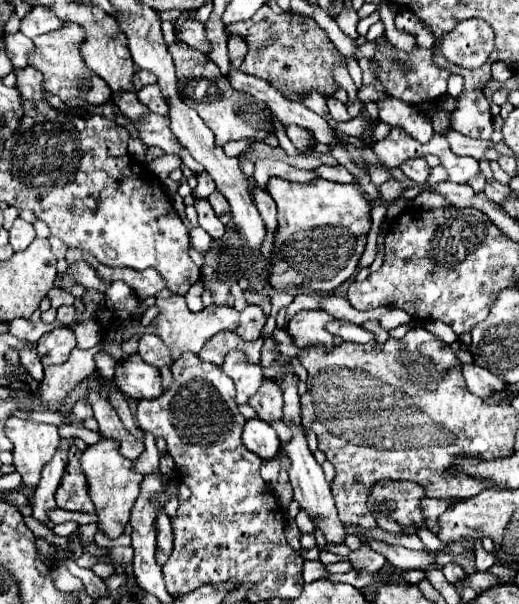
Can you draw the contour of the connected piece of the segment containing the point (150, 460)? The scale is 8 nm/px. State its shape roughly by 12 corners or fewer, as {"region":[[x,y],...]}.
{"region":[[143,432],[145,454],[135,470],[147,476],[159,470],[155,438]]}

